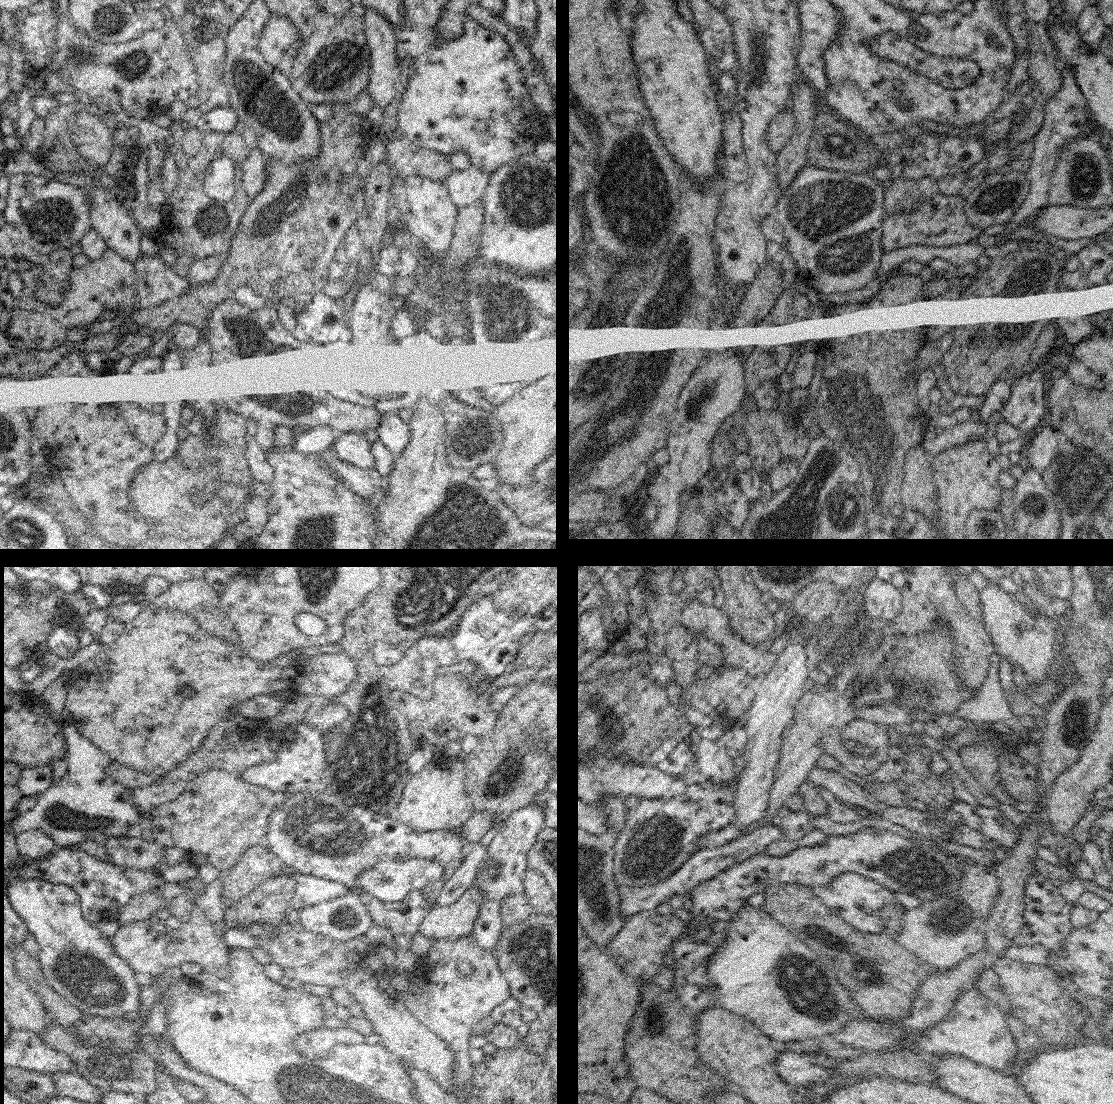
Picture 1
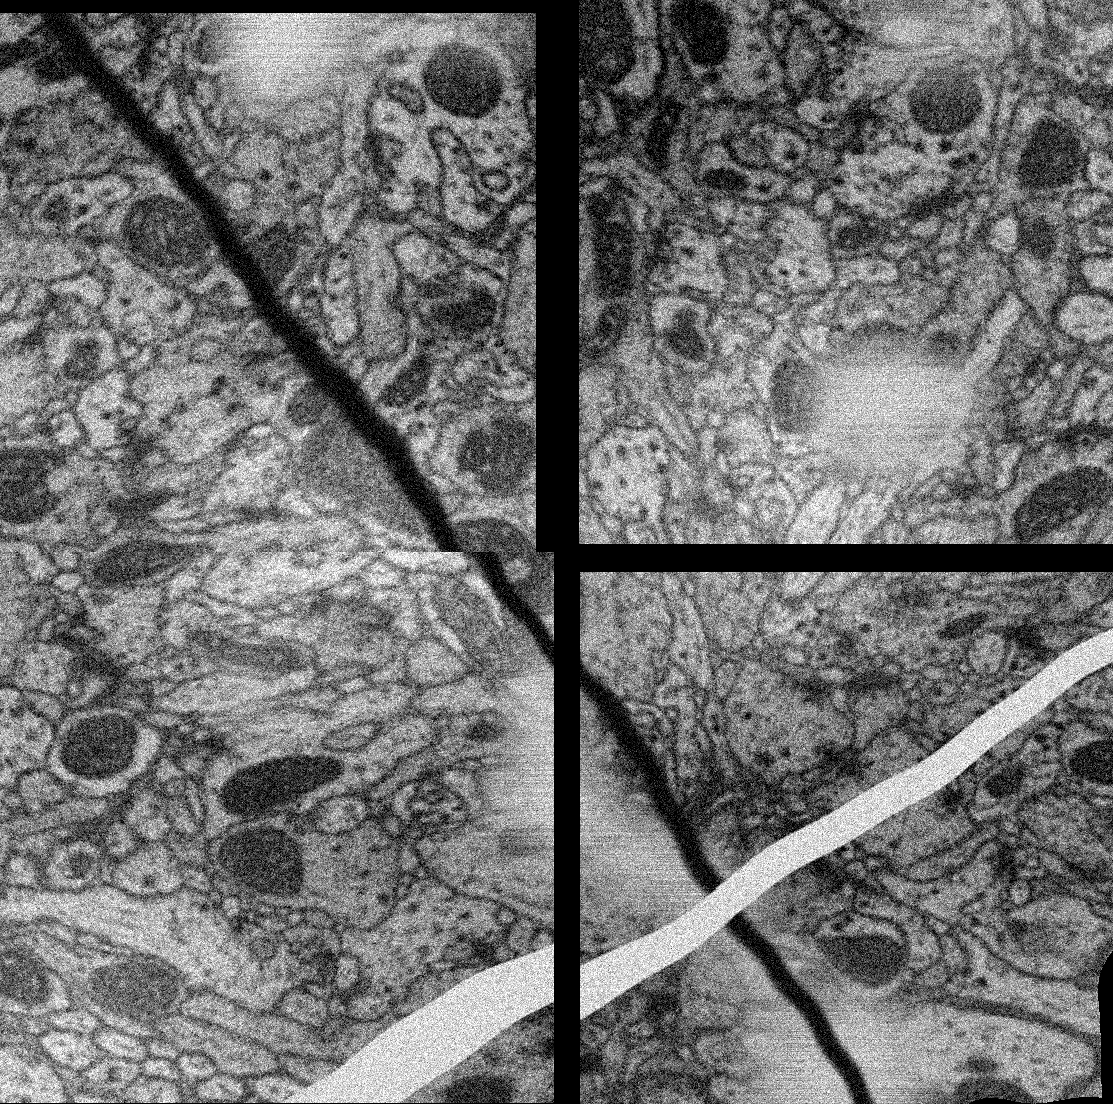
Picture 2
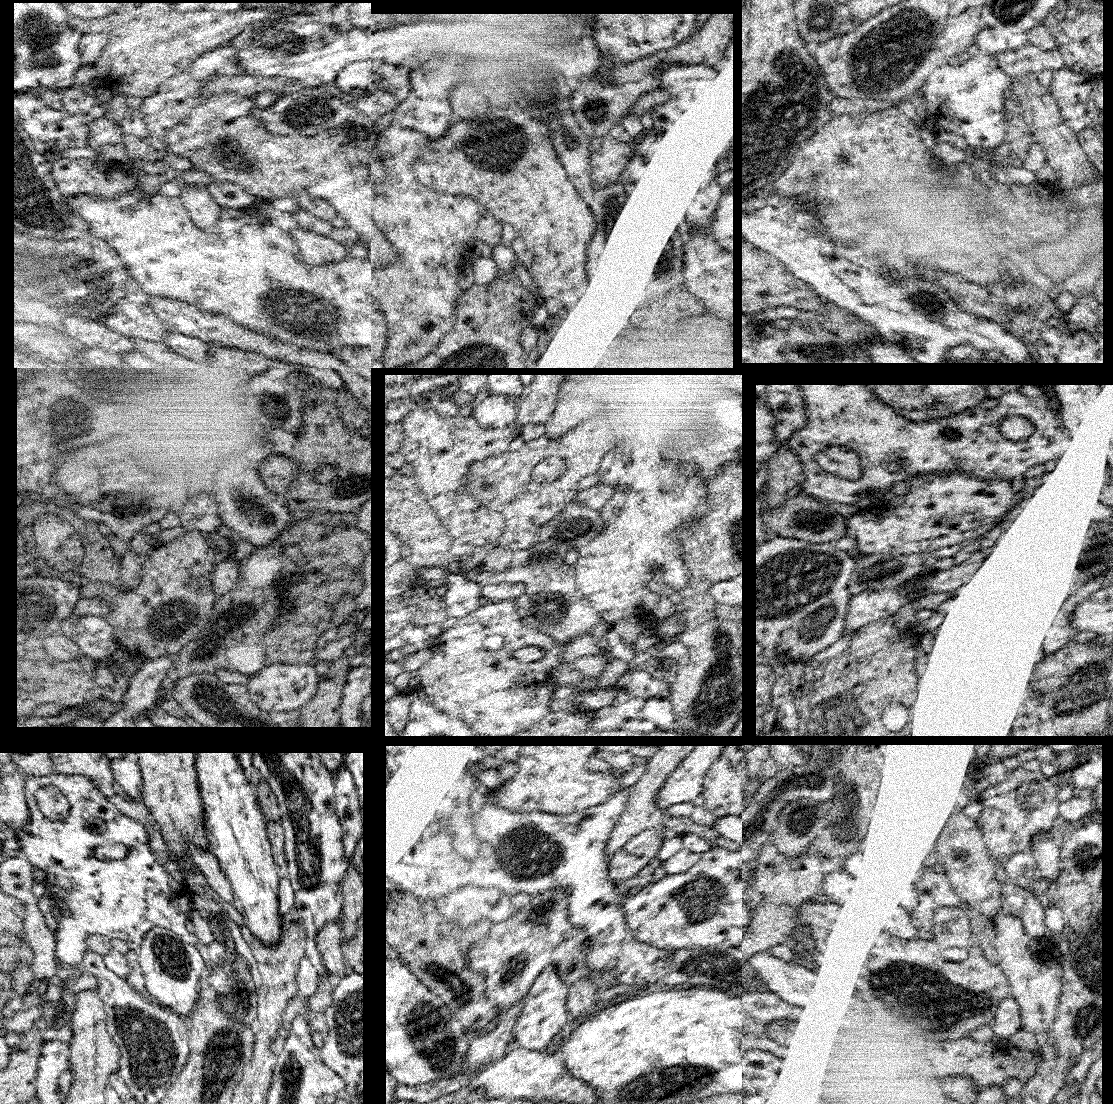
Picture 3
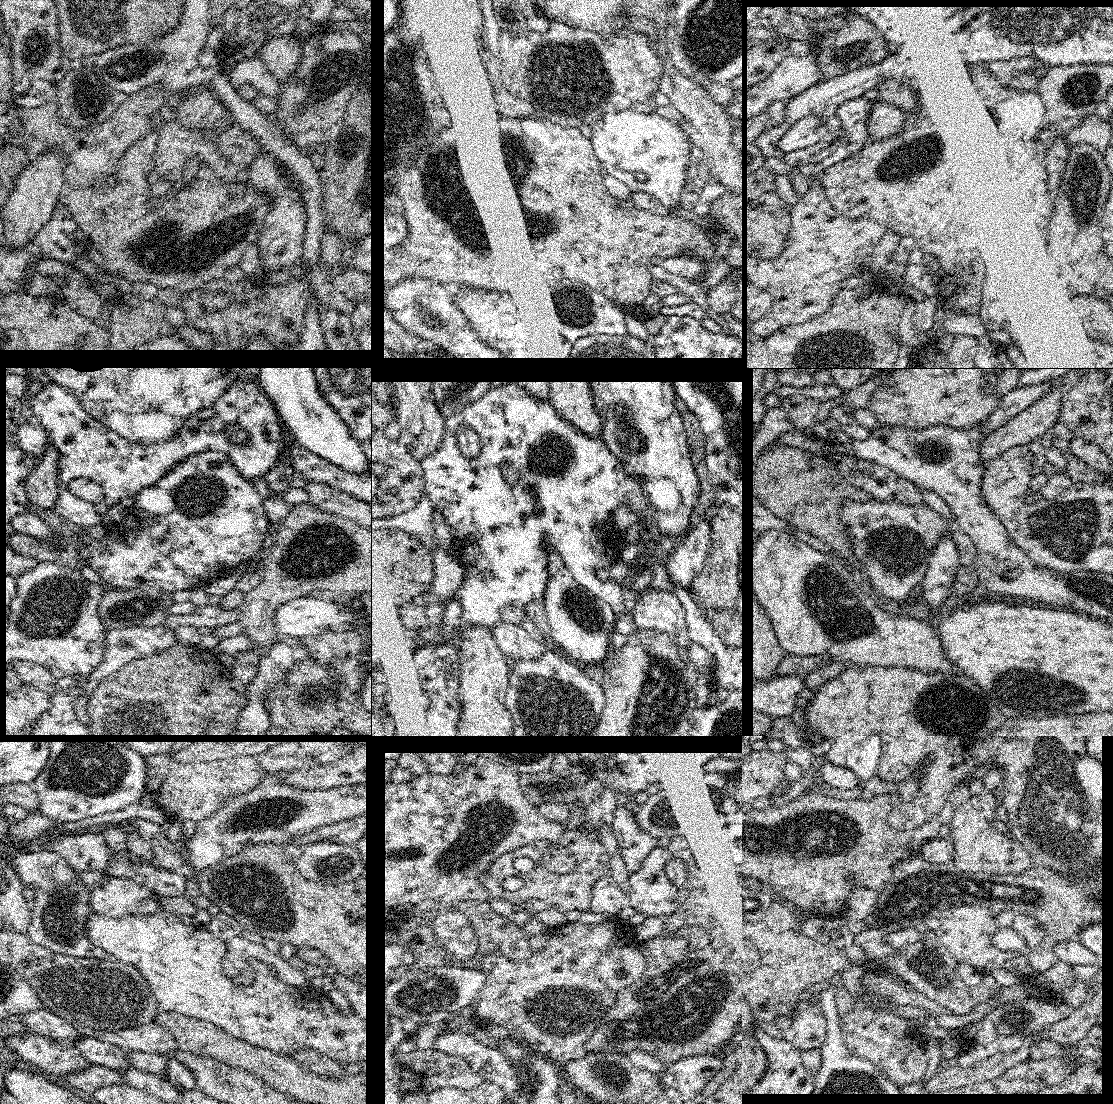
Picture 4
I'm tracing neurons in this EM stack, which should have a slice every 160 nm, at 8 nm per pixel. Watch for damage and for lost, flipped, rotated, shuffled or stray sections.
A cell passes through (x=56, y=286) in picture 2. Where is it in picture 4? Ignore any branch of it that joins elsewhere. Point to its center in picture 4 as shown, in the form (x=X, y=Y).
(x=492, y=1064)

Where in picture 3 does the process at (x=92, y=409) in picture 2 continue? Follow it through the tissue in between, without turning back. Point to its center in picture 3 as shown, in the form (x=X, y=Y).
(x=143, y=695)

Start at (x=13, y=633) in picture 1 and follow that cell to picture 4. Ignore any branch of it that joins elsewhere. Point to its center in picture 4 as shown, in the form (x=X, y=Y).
(x=791, y=961)

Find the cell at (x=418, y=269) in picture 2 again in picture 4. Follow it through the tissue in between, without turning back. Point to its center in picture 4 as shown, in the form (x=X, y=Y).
(x=515, y=642)

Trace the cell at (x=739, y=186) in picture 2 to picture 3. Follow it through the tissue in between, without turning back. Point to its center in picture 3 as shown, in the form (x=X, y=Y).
(x=330, y=945)

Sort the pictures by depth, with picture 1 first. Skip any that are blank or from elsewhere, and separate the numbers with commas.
1, 3, 4, 2

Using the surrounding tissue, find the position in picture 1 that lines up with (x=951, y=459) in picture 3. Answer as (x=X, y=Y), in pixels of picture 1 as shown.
(x=944, y=76)

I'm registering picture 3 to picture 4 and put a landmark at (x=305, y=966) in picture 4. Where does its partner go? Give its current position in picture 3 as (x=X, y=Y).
(x=299, y=224)

